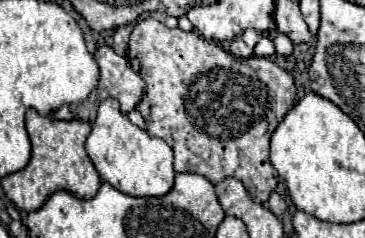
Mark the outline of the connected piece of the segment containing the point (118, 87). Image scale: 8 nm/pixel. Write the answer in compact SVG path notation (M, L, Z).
M104 44L104 46L100 46L100 48L96 50L96 62L98 62L98 66L100 66L100 80L98 80L96 90L94 90L94 92L88 96L88 100L84 100L82 104L58 108L58 110L52 114L54 120L86 120L86 122L94 122L94 120L96 120L98 104L100 104L102 100L106 100L106 98L116 98L116 100L120 102L120 110L122 110L124 114L132 112L132 110L140 104L140 100L144 98L144 88L146 88L146 84L144 84L144 80L142 80L136 72L132 72L132 68L130 68L130 64L128 64L128 60L126 60L124 56L118 56L110 46Z

